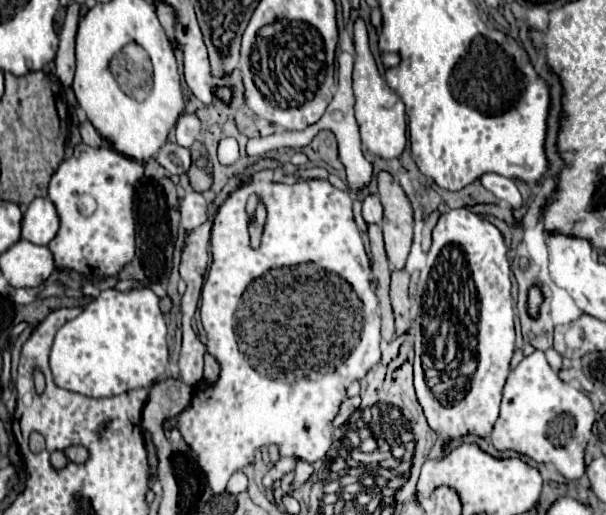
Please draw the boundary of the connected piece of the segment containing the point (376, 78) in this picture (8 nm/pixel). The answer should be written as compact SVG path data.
M362 20L354 24L354 46L356 46L356 60L354 60L354 94L356 94L356 120L360 126L362 144L368 148L370 154L392 160L400 158L406 148L406 114L404 102L390 90L384 76L380 76L376 62L368 48L368 32Z

